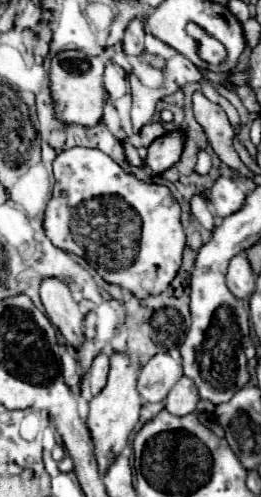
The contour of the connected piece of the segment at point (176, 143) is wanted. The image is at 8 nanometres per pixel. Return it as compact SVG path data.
M179 130L177 132L169 132L163 138L157 138L147 148L147 158L143 160L145 170L151 176L157 176L157 174L163 174L165 170L169 170L181 158L183 142L185 142L185 136Z

